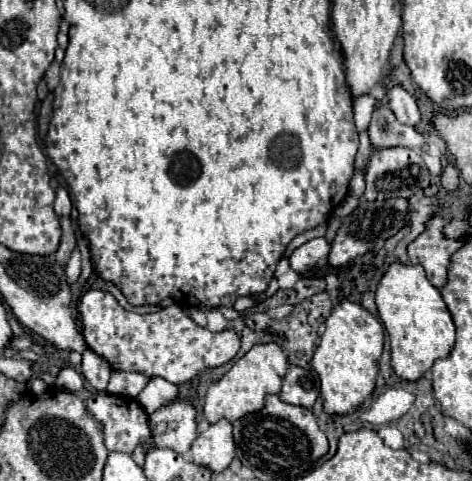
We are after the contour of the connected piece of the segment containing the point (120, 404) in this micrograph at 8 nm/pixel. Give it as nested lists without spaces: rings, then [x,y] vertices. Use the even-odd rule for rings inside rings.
[[[98,393],[98,395],[92,395],[86,401],[86,407],[92,413],[92,417],[102,423],[104,445],[106,445],[108,451],[134,453],[134,449],[140,447],[140,445],[142,445],[144,453],[154,449],[152,431],[148,427],[148,415],[144,413],[144,409],[140,407],[140,403],[136,399],[132,399],[132,397],[118,397],[118,395],[110,395],[110,393]]]

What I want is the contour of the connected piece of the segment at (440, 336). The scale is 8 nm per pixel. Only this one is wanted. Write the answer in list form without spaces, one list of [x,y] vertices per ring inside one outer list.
[[[392,263],[388,271],[382,275],[376,287],[376,305],[380,319],[386,327],[388,339],[390,339],[390,353],[392,353],[392,369],[398,377],[406,381],[420,379],[436,359],[442,359],[450,353],[454,345],[454,323],[450,317],[450,311],[440,295],[440,291],[426,279],[426,271],[420,265],[412,263]]]

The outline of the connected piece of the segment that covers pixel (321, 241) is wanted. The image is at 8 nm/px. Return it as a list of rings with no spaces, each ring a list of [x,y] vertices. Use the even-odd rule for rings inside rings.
[[[316,237],[300,245],[292,255],[290,255],[290,267],[296,273],[306,273],[312,267],[316,267],[320,261],[324,261],[330,253],[330,243],[326,237]]]

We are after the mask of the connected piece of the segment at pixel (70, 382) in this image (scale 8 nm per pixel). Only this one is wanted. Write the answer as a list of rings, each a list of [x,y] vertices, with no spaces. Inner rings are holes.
[[[64,367],[60,371],[60,375],[56,377],[56,387],[64,389],[64,391],[70,391],[70,393],[76,393],[84,387],[84,379],[82,379],[82,375],[76,373],[74,367]]]

